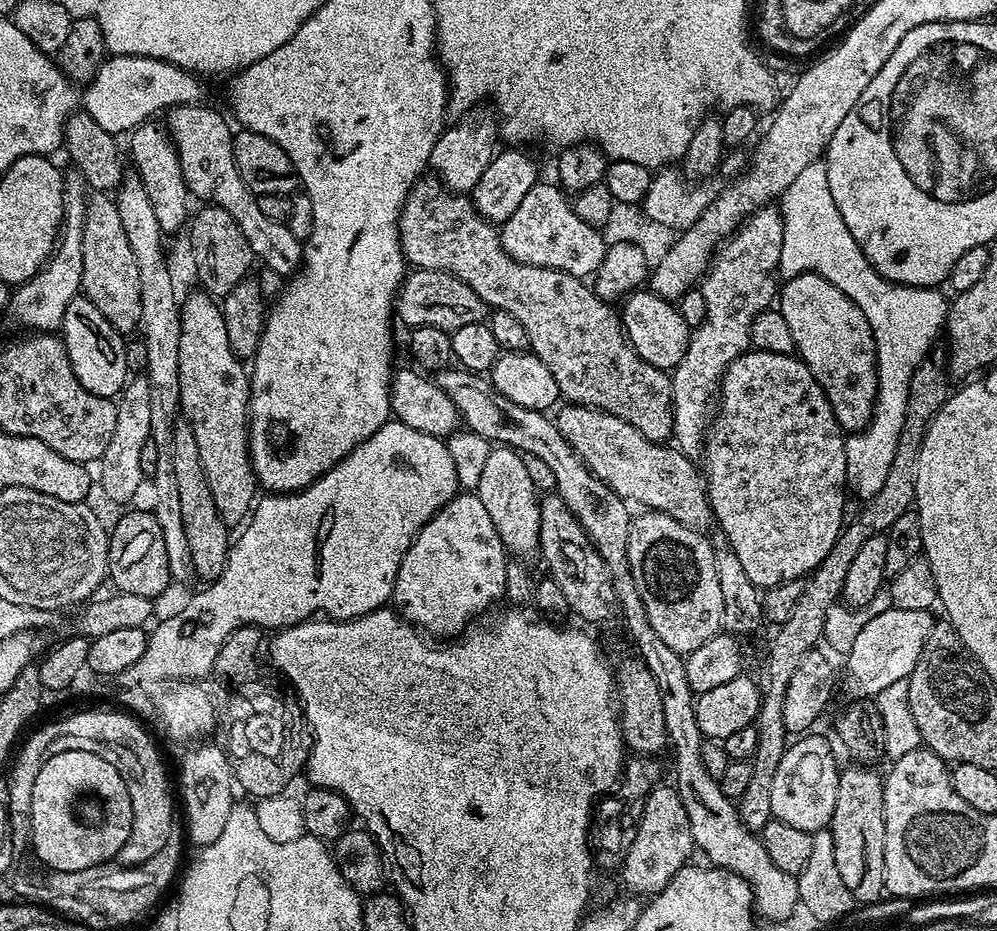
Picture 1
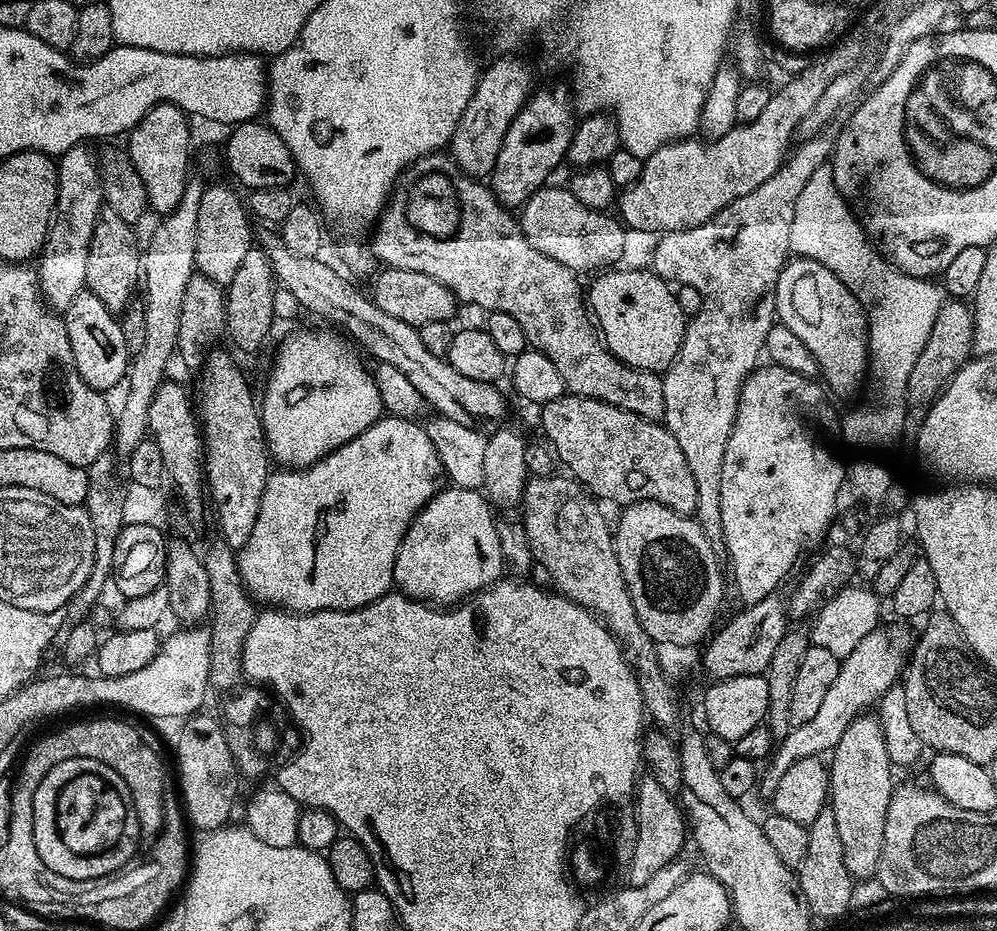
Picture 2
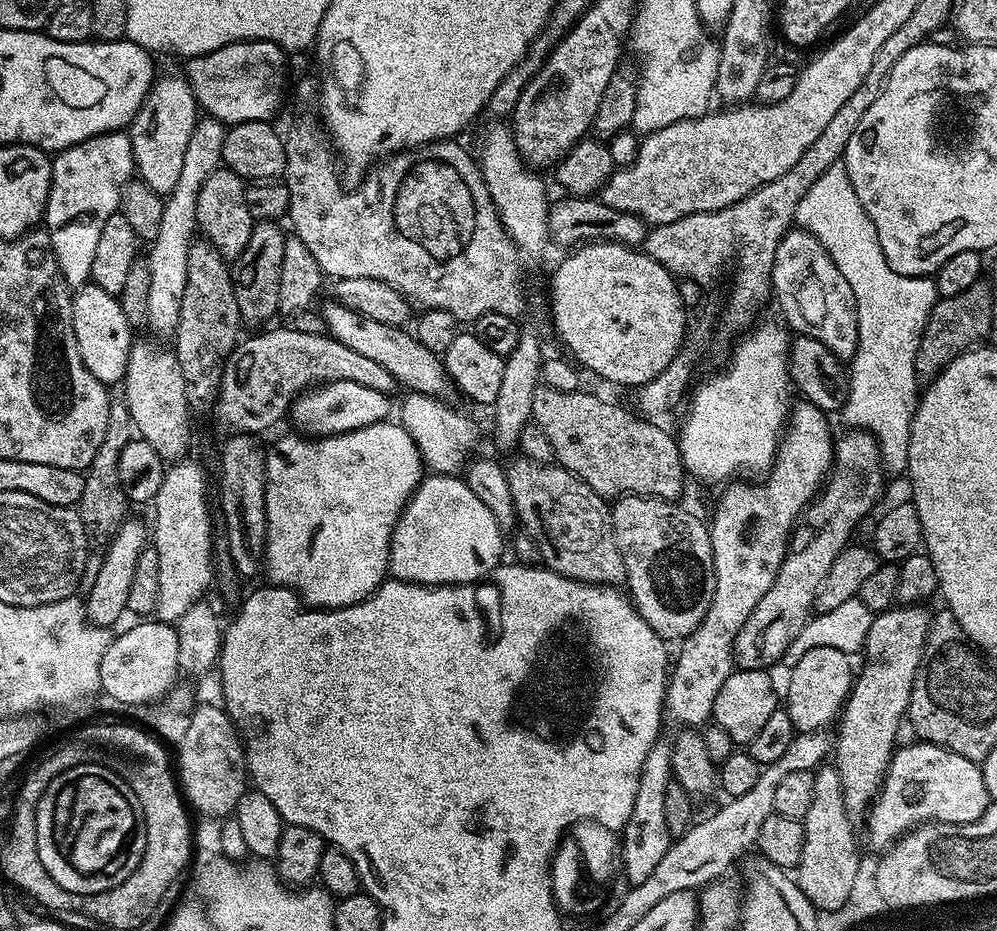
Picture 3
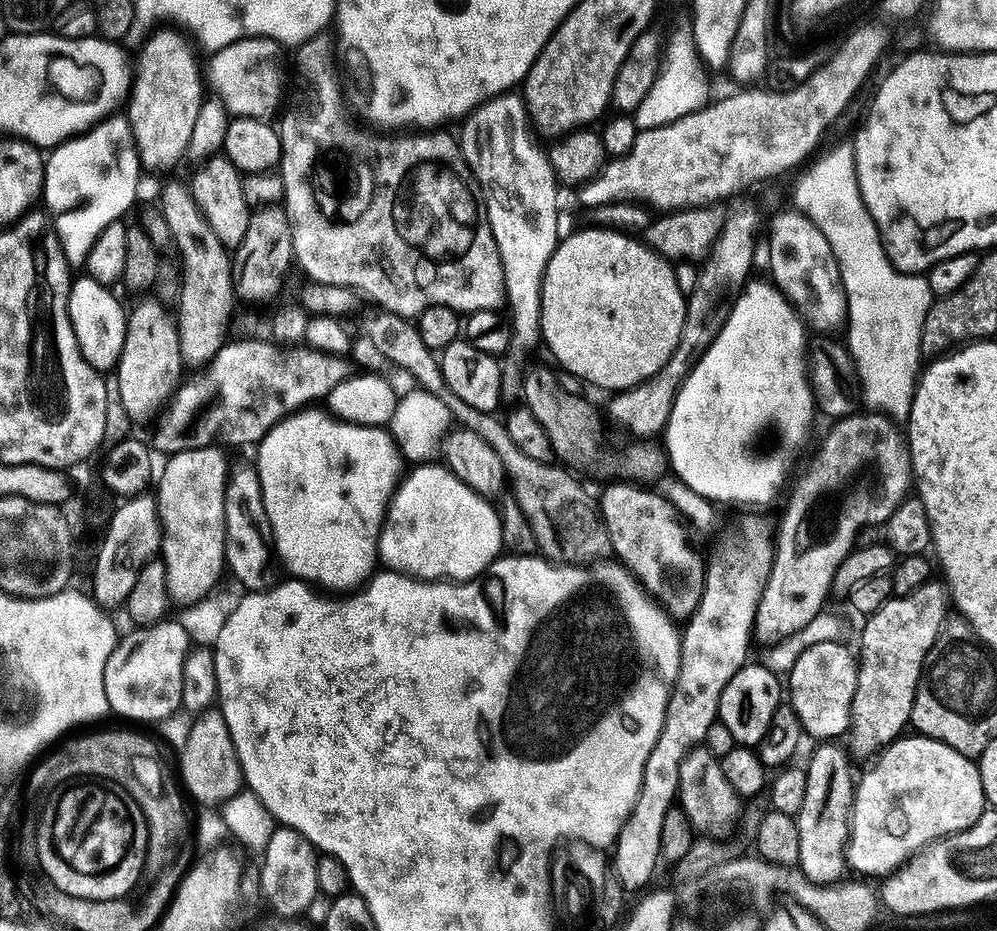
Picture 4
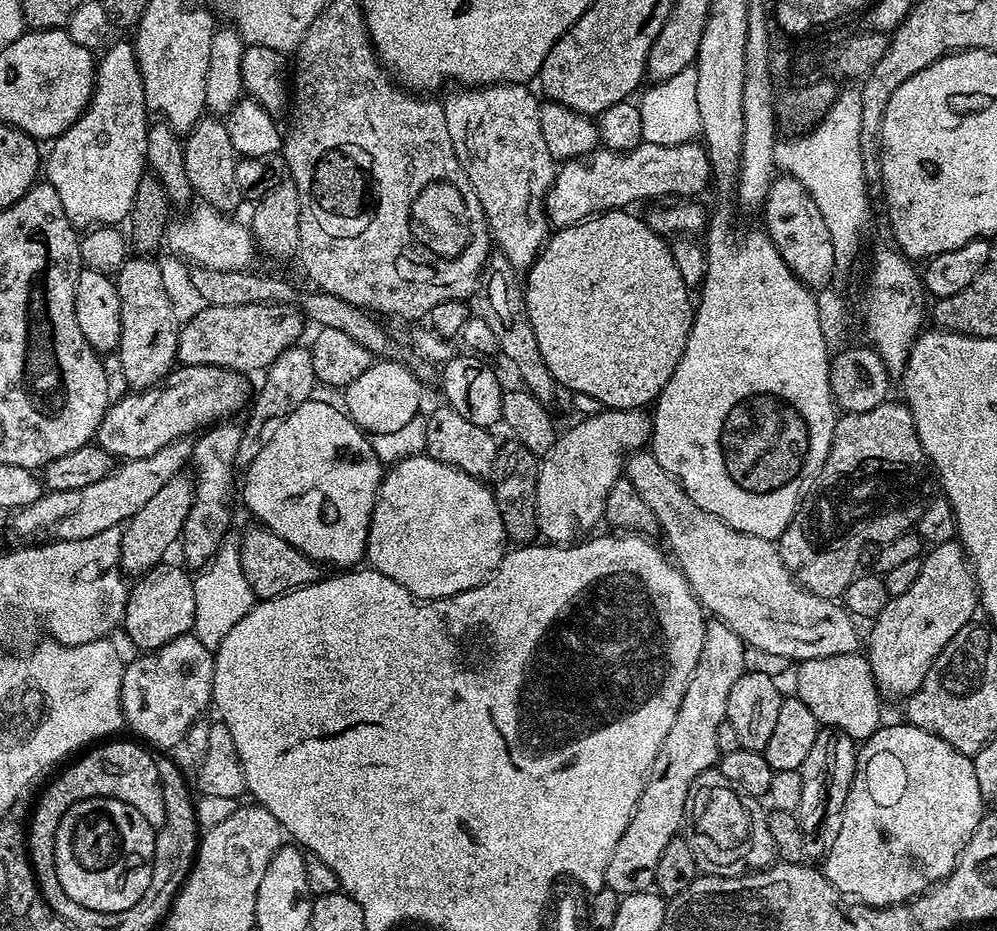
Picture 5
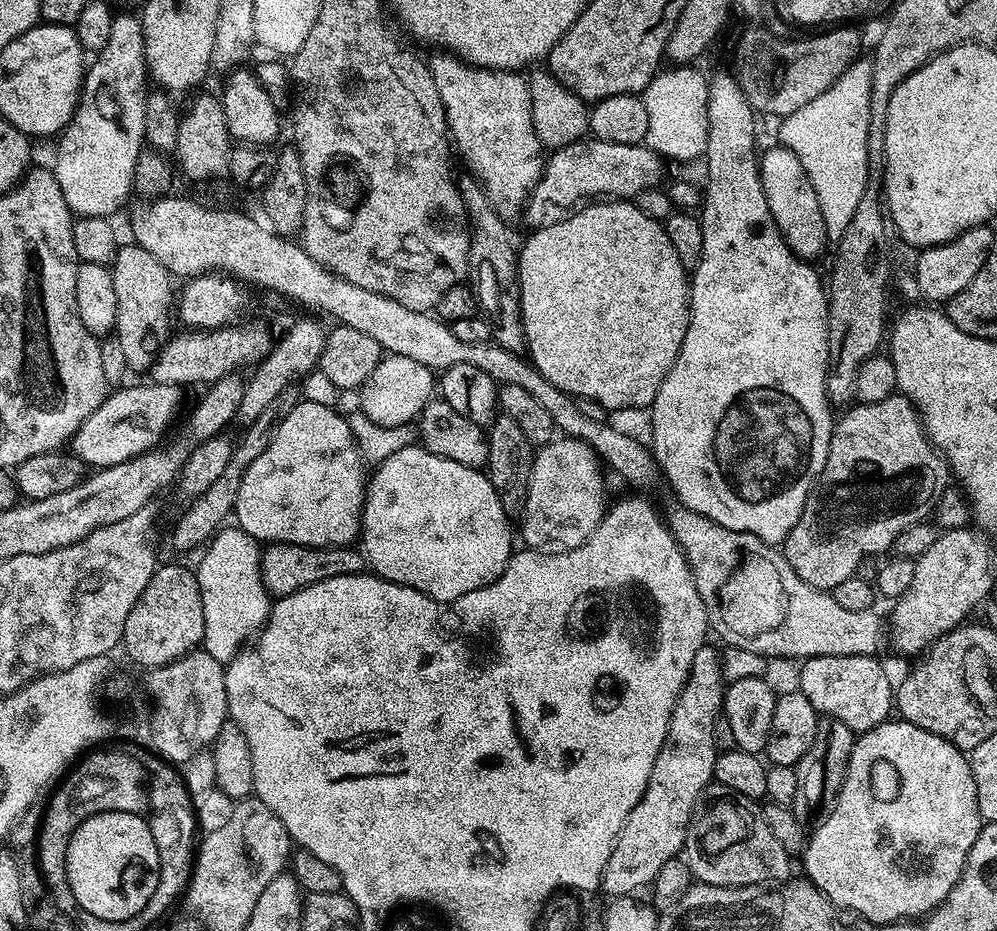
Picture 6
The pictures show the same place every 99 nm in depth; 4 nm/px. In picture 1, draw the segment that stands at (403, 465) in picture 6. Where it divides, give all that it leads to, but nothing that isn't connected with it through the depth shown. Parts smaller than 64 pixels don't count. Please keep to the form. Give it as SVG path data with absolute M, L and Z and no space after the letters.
M457 494L420 529L410 550L406 550L398 566L391 603L409 624L419 626L425 633L433 632L436 638L455 637L475 621L472 619L479 612L487 613L494 599L503 597L509 562L504 544L498 538L498 530L494 530L494 522L490 522L490 514L486 514L486 506L482 506L479 496Z

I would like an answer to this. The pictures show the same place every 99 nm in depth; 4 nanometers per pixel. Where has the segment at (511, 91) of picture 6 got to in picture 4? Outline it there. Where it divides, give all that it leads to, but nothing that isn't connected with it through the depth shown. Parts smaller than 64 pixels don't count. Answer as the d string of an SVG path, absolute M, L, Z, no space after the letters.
M504 93L485 100L468 113L463 124L464 129L458 132L460 153L480 184L490 230L498 246L504 271L506 308L512 311L512 342L516 345L519 340L528 340L532 350L542 340L540 291L544 271L561 235L560 212L556 209L558 181L547 151L543 147L540 149L534 136L527 105L519 93Z

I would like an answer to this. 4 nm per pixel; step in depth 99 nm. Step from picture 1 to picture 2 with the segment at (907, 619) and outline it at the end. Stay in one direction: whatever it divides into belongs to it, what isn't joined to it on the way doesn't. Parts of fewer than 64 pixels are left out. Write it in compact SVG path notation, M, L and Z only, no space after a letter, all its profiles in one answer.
M886 624L877 626L866 634L866 638L862 638L862 642L854 646L854 654L840 661L838 678L834 678L834 686L826 690L826 699L818 709L818 714L814 714L810 722L802 722L789 728L788 735L779 741L775 752L767 761L768 773L765 776L763 773L758 780L758 792L761 792L764 798L774 795L782 774L786 774L786 770L790 770L794 762L807 756L831 753L842 734L846 734L846 726L850 726L852 719L871 709L883 693L901 679L906 661L914 647L914 636L896 624Z

